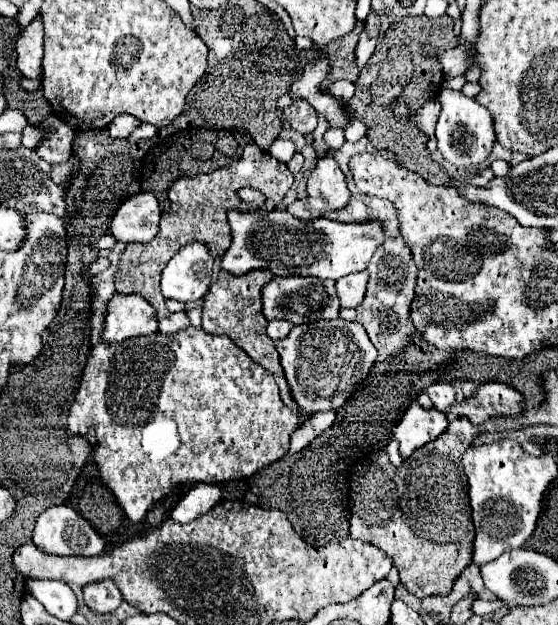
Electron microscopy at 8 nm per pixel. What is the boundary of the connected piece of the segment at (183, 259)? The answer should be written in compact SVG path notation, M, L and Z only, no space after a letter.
M187 243L163 269L163 297L177 299L183 303L201 299L209 291L213 263L215 257L207 243Z

